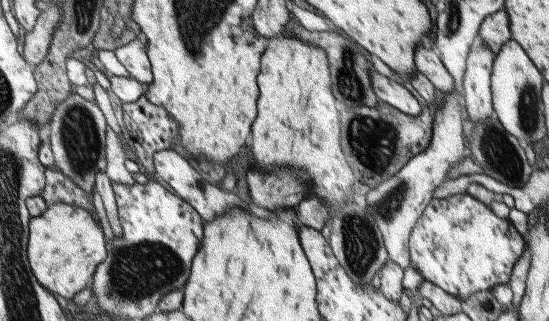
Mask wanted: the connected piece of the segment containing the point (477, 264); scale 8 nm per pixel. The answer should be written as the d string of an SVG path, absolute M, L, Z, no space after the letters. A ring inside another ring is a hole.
M468 193L444 199L433 197L411 231L409 246L410 266L418 270L424 280L436 284L459 300L467 299L476 292L491 290L496 285L507 284L515 262L525 250L525 242L511 221L497 216L488 205Z

